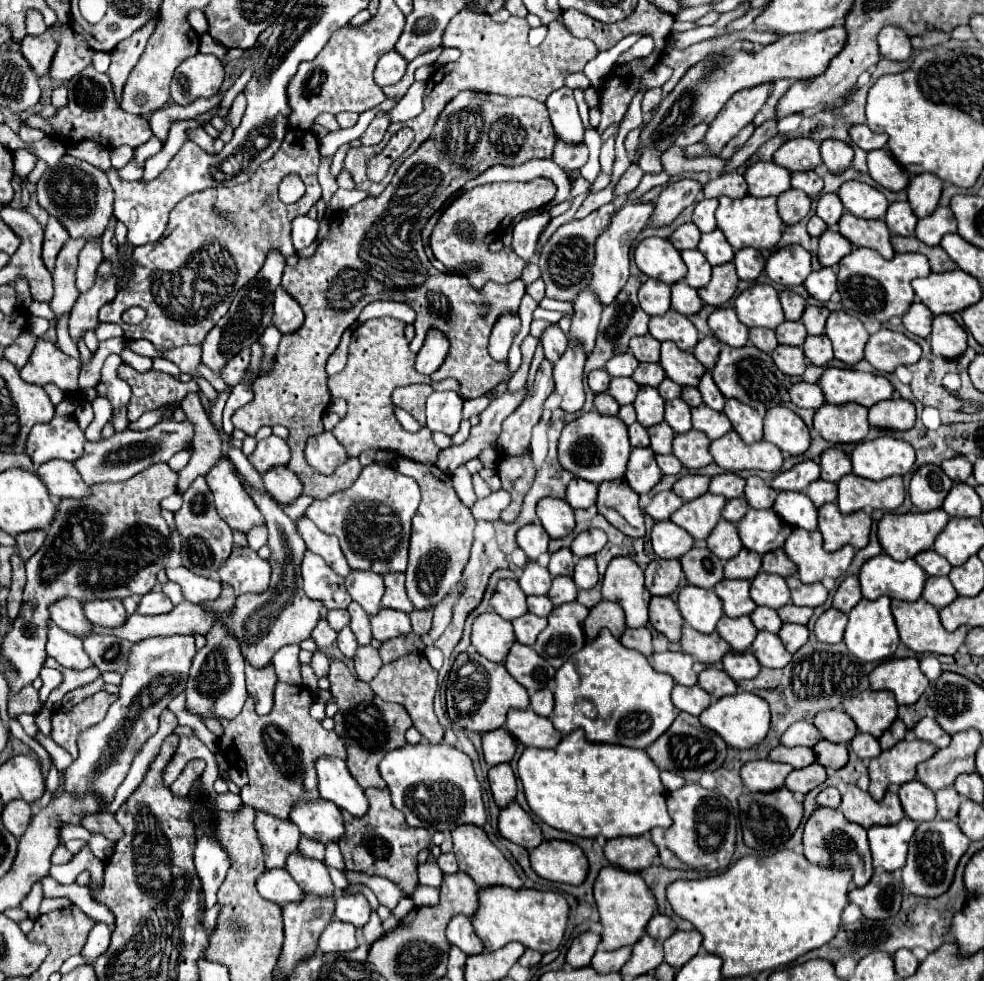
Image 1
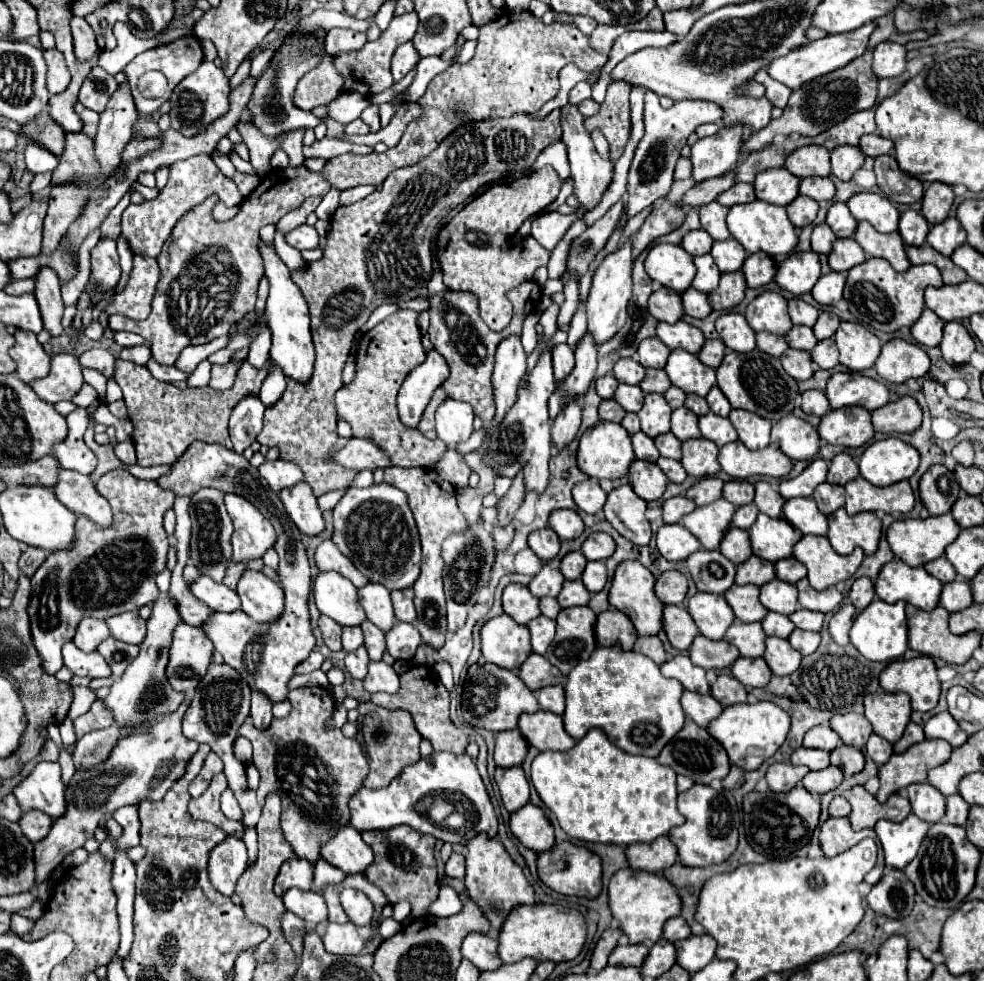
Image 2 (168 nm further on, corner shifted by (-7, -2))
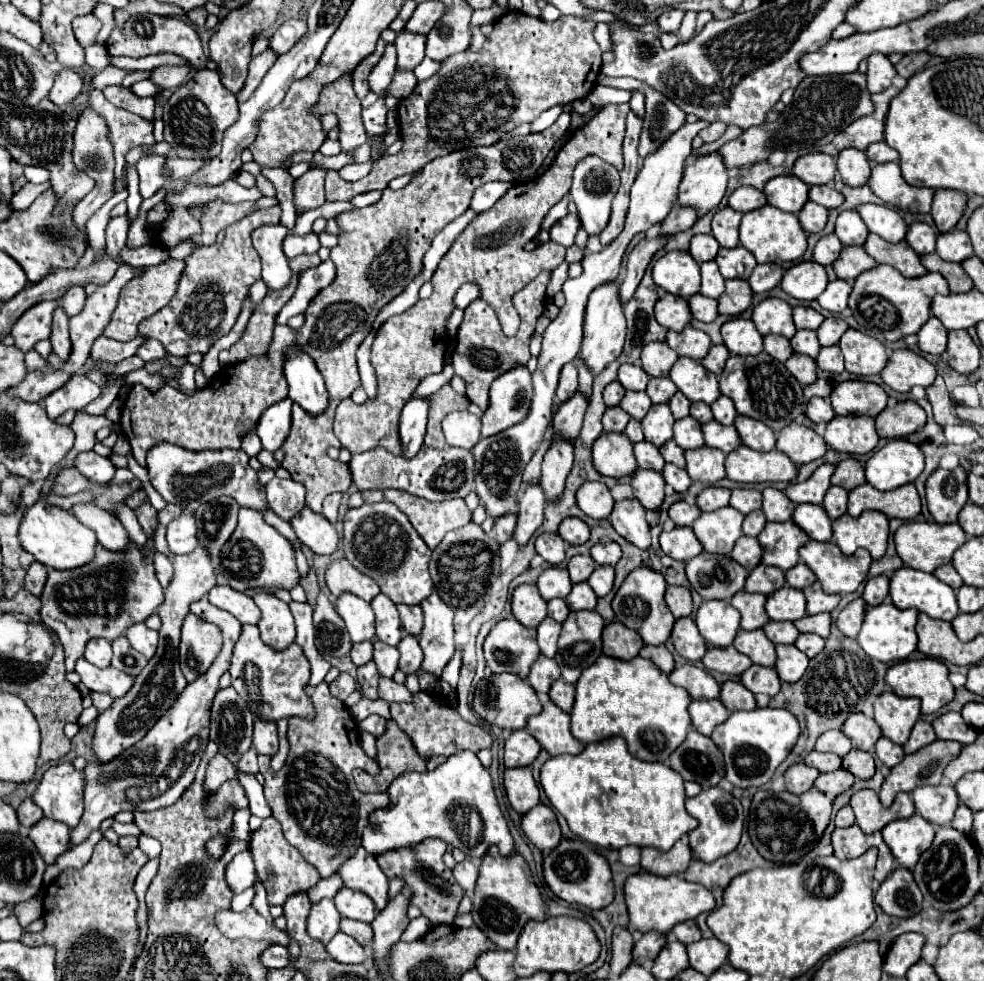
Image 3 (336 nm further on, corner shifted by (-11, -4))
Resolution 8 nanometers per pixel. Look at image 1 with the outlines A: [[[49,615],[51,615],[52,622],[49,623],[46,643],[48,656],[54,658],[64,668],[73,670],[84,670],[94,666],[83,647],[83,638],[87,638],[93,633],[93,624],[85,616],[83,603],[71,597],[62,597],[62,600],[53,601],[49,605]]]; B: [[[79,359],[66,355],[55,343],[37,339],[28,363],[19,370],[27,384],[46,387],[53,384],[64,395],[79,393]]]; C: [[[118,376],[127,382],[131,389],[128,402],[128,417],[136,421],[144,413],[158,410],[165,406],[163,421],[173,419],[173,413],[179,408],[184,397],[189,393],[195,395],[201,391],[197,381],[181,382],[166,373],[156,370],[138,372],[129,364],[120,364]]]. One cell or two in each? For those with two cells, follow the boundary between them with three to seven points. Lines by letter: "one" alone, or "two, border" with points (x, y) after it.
A: two, border (52, 623), (67, 631), (82, 639)
B: one
C: one

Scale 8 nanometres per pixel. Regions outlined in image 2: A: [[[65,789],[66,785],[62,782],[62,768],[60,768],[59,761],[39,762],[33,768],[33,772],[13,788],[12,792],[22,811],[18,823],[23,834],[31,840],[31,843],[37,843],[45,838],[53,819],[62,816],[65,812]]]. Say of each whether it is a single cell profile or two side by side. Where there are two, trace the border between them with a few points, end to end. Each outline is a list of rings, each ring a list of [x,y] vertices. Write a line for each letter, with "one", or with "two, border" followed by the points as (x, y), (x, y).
A: two, border (22, 813), (29, 809), (40, 809), (53, 818)

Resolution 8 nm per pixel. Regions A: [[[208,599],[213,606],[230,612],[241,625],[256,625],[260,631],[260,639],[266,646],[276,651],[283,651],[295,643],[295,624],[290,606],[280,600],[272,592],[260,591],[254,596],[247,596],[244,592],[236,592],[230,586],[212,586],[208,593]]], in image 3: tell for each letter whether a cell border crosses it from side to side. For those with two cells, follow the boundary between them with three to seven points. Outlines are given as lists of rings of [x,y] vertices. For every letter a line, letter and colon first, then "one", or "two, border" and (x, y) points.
A: two, border (252, 597), (254, 604), (261, 614), (258, 622), (255, 624)

